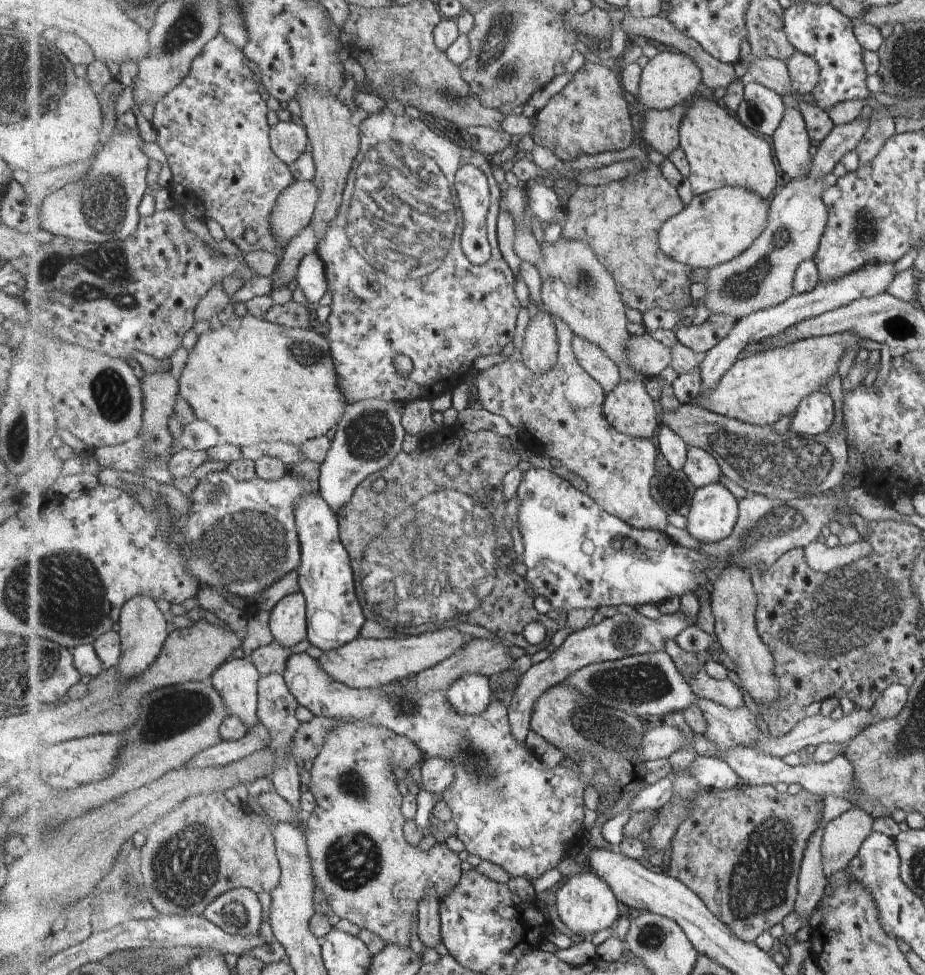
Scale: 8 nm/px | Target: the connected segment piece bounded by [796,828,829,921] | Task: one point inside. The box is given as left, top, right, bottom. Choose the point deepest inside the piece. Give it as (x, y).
(813, 882)

